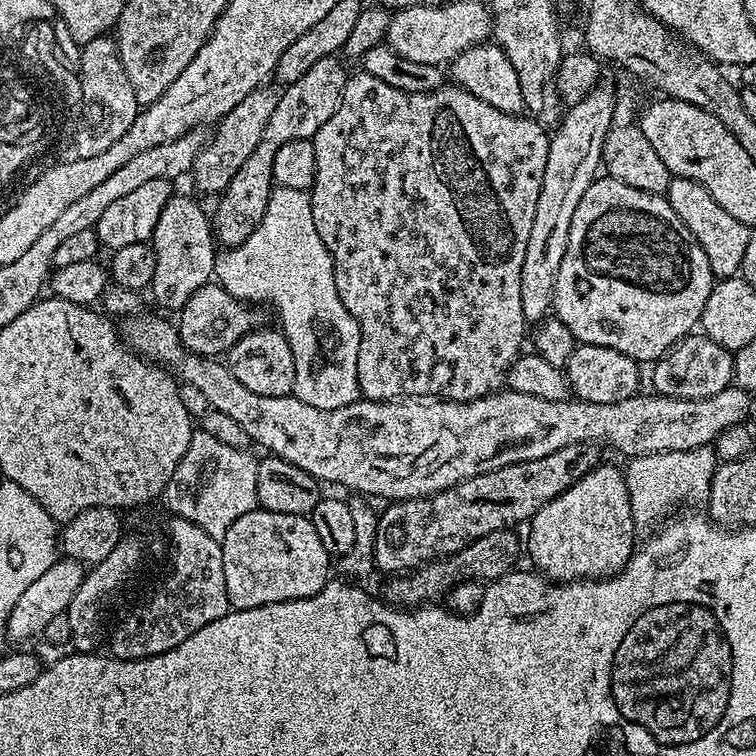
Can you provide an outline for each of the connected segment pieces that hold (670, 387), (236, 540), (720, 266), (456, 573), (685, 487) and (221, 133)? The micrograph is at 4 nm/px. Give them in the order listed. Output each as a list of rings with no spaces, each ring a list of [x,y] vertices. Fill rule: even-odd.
[[[689,334],[651,365],[652,384],[657,393],[670,398],[710,398],[722,394],[733,383],[733,353],[703,334]]]
[[[263,510],[242,514],[242,518],[226,530],[220,549],[228,602],[236,610],[305,600],[317,596],[330,580],[330,553],[322,546],[318,530],[314,530],[308,516]]]
[[[673,176],[668,184],[666,198],[670,202],[674,214],[678,214],[678,218],[682,218],[682,222],[686,222],[686,230],[690,230],[690,234],[694,234],[698,246],[702,246],[702,250],[706,250],[706,262],[710,262],[713,277],[723,278],[737,275],[745,257],[749,225],[738,222],[738,218],[734,218],[731,214],[726,214],[726,210],[722,210],[722,206],[718,206],[718,202],[714,202],[710,190],[706,190],[706,186],[702,186],[690,178]]]
[[[510,528],[494,530],[478,538],[478,542],[470,542],[470,546],[466,546],[458,554],[444,556],[441,560],[432,560],[410,572],[393,575],[385,579],[388,581],[384,584],[383,599],[401,610],[411,610],[443,601],[451,588],[455,584],[461,584],[463,580],[491,582],[502,578],[519,565],[516,563],[520,556],[522,560],[522,536],[518,533],[519,531]]]
[[[711,447],[695,448],[692,452],[659,452],[638,456],[627,461],[624,481],[630,494],[630,506],[637,525],[656,526],[669,515],[672,504],[683,500],[703,501],[712,485],[718,461]],[[668,512],[668,513],[667,513]]]
[[[261,86],[246,94],[246,98],[242,98],[242,102],[238,102],[238,106],[234,106],[234,110],[230,110],[230,114],[226,114],[215,125],[216,133],[214,131],[211,133],[208,143],[198,154],[190,173],[190,180],[196,183],[198,191],[205,192],[208,196],[213,195],[212,197],[224,192],[230,178],[238,174],[242,162],[246,162],[246,158],[254,154],[258,142],[262,142],[266,122],[270,122],[270,114],[274,114],[276,105],[277,89],[268,87]]]

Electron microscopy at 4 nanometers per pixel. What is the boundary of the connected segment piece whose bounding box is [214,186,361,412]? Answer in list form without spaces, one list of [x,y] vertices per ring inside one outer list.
[[[273,187],[262,222],[256,227],[254,234],[246,238],[246,242],[217,255],[214,276],[219,285],[234,299],[252,306],[265,300],[276,307],[276,312],[280,315],[279,327],[290,342],[290,350],[294,354],[294,386],[291,395],[306,402],[306,406],[318,406],[318,410],[323,412],[338,410],[361,399],[356,357],[358,340],[354,335],[357,326],[346,306],[342,306],[338,298],[338,290],[334,286],[332,259],[328,257],[322,238],[318,238],[312,213],[312,198],[308,192]]]

